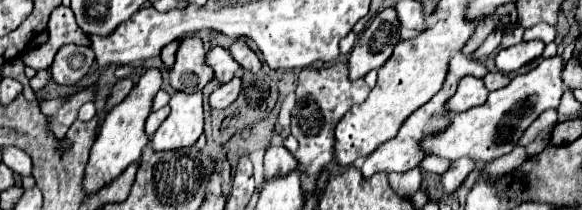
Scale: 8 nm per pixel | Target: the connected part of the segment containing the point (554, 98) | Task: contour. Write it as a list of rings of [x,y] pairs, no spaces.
[[[562,57],[542,59],[538,67],[524,75],[516,75],[504,89],[496,89],[488,95],[488,101],[482,107],[472,107],[452,117],[450,125],[438,133],[432,133],[420,141],[420,147],[428,155],[438,155],[450,161],[468,157],[476,163],[490,163],[506,153],[510,153],[516,145],[520,135],[532,125],[532,121],[546,109],[556,109],[560,97],[564,93],[562,81],[564,63]]]

